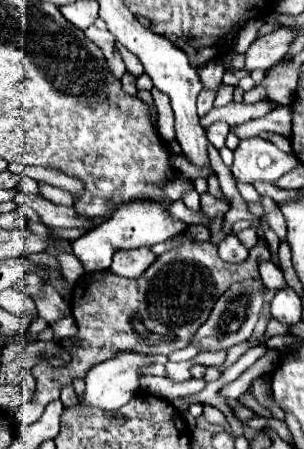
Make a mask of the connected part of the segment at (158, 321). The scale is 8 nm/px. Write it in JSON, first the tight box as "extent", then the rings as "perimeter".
{"extent":[17,241,271,427],"perimeter":[[[207,241],[199,245],[183,245],[159,255],[139,279],[117,277],[109,271],[85,273],[79,277],[71,293],[71,309],[79,327],[79,343],[75,339],[61,341],[61,347],[73,355],[63,367],[51,367],[47,360],[33,367],[31,375],[35,377],[37,391],[31,401],[17,407],[17,425],[27,427],[37,421],[47,403],[59,399],[65,385],[71,385],[73,379],[85,379],[85,373],[93,365],[107,361],[117,351],[169,355],[187,347],[189,337],[193,337],[193,333],[197,333],[197,329],[207,321],[217,297],[221,297],[229,285],[245,279],[259,279],[261,261],[271,261],[271,253],[261,243],[249,251],[245,263],[229,265],[221,261],[217,249]]]}

